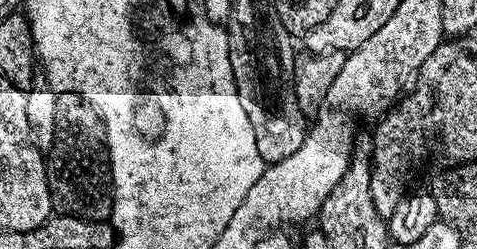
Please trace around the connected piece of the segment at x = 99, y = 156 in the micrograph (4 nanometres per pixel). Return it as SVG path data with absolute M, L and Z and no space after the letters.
M59 92L56 99L53 145L46 152L46 170L50 189L52 210L63 218L80 219L82 223L107 222L112 215L113 179L109 161L108 142L104 123L81 94Z

